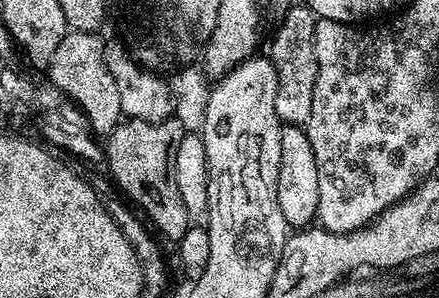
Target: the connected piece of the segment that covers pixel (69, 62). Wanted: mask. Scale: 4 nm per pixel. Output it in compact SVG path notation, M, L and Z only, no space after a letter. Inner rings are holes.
M67 31L61 42L57 42L57 50L53 50L49 73L52 82L80 108L81 116L89 120L92 133L106 138L121 123L124 115L121 98L117 95L117 82L113 82L113 74L109 74L109 66L105 66L105 44L99 38L93 32Z

